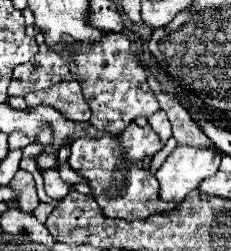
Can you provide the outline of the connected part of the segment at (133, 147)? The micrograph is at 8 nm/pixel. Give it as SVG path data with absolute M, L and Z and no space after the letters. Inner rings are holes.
M135 122L129 124L119 138L117 136L103 136L103 138L83 138L75 140L71 144L71 156L69 164L73 170L77 170L83 178L89 180L89 186L93 190L93 198L105 212L105 216L121 218L121 220L137 220L147 218L155 212L167 212L175 208L175 204L163 204L159 200L157 190L159 184L151 172L145 172L141 168L141 158L145 156L145 150L159 150L163 148L163 142L159 142L159 136L153 132L151 126L139 128ZM119 148L125 148L127 156L119 156Z

